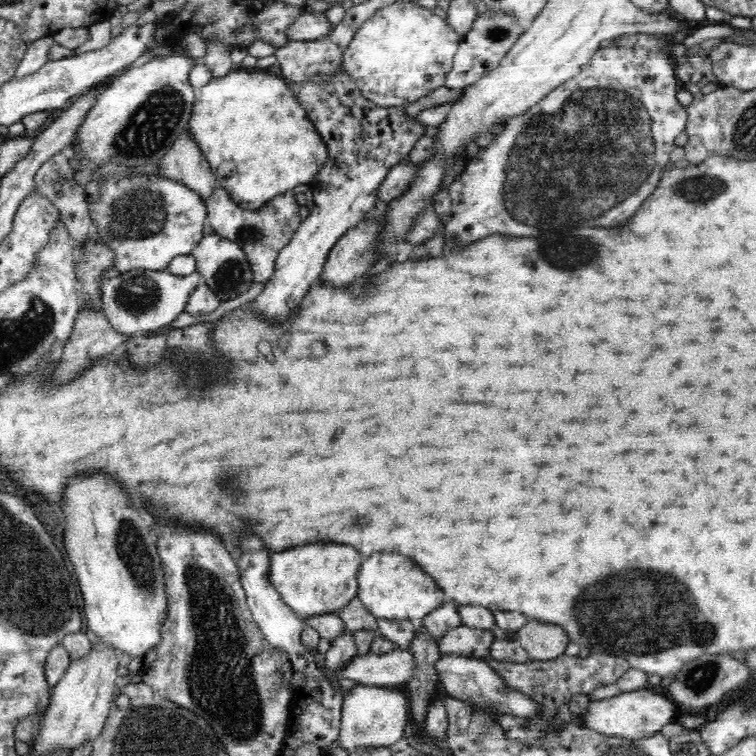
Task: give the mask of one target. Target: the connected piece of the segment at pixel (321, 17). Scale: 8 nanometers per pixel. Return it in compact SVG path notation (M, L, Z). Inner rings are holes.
M302 12L302 16L286 28L286 38L290 42L304 42L304 40L318 40L332 32L332 24L324 12Z

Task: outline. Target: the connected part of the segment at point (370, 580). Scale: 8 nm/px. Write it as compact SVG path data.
M372 554L362 562L358 572L358 598L362 600L364 608L376 616L376 620L416 624L446 602L446 594L442 594L438 584L426 576L424 570L418 570L410 558L402 558L398 554Z

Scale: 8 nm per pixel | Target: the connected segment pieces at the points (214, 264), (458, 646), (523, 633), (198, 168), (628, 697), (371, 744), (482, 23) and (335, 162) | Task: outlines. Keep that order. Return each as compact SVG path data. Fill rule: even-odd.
M214 232L214 234L202 238L202 242L192 250L192 256L196 258L196 272L200 272L204 276L204 282L208 284L208 288L214 290L214 294L218 298L222 298L222 302L234 300L234 298L250 292L250 288L254 284L252 268L250 268L248 256L240 244L230 242Z
M458 626L440 640L440 652L442 656L464 656L482 660L490 654L492 644L500 636L502 634L498 630L472 630L468 626Z
M526 622L522 630L518 630L518 642L526 648L532 662L548 662L566 652L570 644L568 632L560 626L550 626L542 622Z
M184 130L180 138L176 138L170 152L158 162L158 170L154 174L164 174L190 186L206 200L212 190L218 186L218 178L212 172L212 164L204 158L190 130Z
M646 688L624 692L614 698L606 700L590 700L586 716L582 716L584 726L590 730L596 730L598 734L604 734L608 738L626 738L626 740L644 740L652 738L654 734L662 732L662 728L670 722L676 722L676 702L670 696L654 694Z
M360 684L354 690L346 692L338 742L346 754L350 754L350 752L360 754L364 750L390 748L392 744L396 744L402 738L408 720L410 720L410 708L408 708L406 690Z
M488 10L486 14L478 16L472 30L466 34L466 38L460 42L458 54L454 58L454 68L446 78L446 88L468 88L482 80L484 72L496 70L500 62L506 58L506 54L514 48L514 44L520 40L520 36L530 28L530 24L520 24L520 20L514 16L514 12L502 12L500 10Z
M340 70L332 76L316 76L300 84L298 100L302 100L308 118L318 128L324 144L328 146L328 162L320 174L316 174L314 182L310 182L308 210L310 216L300 224L292 242L280 252L276 260L276 272L262 290L262 294L246 304L262 312L270 322L282 322L294 306L304 298L306 290L322 278L324 266L328 262L330 252L336 242L342 240L352 228L356 228L364 218L374 214L374 204L380 194L382 182L390 176L390 170L402 162L406 162L426 134L426 126L408 116L408 112L400 106L378 106L358 90L358 84Z

